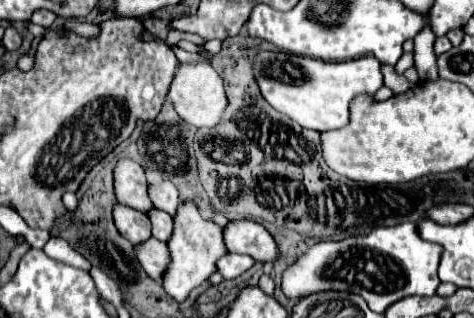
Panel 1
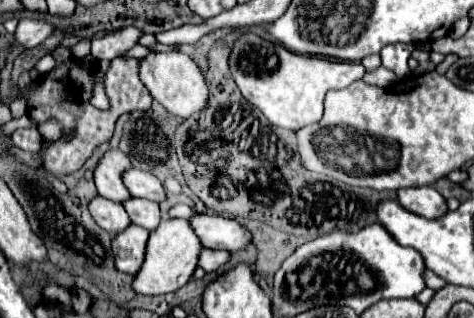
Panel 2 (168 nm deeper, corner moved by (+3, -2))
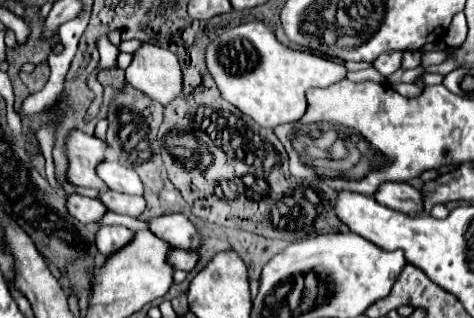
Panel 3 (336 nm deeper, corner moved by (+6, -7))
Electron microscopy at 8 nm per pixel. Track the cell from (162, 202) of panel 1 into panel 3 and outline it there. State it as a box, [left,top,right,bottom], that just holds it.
[96,159,142,195]

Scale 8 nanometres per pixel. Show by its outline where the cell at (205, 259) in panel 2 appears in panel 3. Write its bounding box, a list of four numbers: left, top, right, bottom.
[168,249,198,271]

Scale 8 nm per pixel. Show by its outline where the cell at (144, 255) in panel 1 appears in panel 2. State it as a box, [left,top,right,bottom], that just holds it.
[113,224,149,274]

